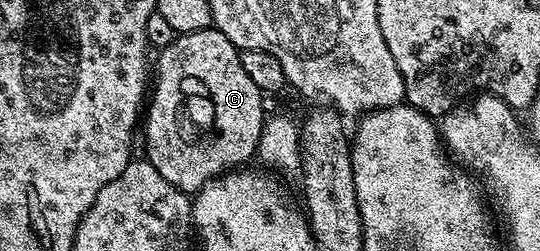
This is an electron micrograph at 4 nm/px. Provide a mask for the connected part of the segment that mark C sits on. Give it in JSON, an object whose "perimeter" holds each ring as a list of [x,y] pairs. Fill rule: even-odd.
{"perimeter":[[[210,26],[198,32],[178,35],[171,46],[160,49],[157,60],[157,85],[152,85],[151,99],[147,104],[149,117],[144,117],[145,152],[148,162],[171,182],[180,192],[195,194],[213,177],[230,170],[240,169],[249,159],[257,156],[257,147],[261,141],[261,131],[265,129],[267,111],[261,105],[263,94],[255,82],[251,82],[243,70],[241,53],[222,32]],[[181,111],[201,132],[209,136],[181,136]]]}

